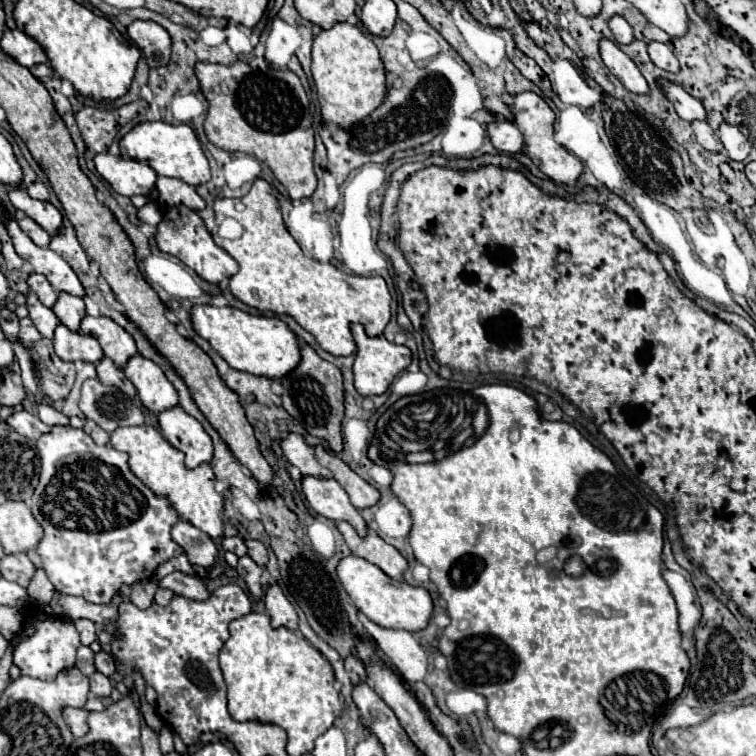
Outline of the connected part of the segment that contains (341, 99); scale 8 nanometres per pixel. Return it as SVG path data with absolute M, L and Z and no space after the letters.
M348 22L334 24L330 30L322 30L318 36L314 36L312 44L312 76L316 82L318 102L322 110L322 118L326 122L334 122L338 126L350 128L354 122L366 118L372 110L378 108L378 102L382 102L382 94L386 94L386 72L378 54L378 48L374 42L360 32L358 26L352 26Z

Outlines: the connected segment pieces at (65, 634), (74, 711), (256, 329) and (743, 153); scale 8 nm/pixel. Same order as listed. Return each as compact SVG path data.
M32 614L26 616L26 626L34 628L32 636L24 636L18 646L14 648L14 664L22 670L22 674L40 678L40 680L54 680L58 672L72 668L76 660L76 650L80 646L78 632L74 628L74 622L68 618L30 618Z
M66 708L64 710L64 720L76 738L86 736L86 732L88 732L86 718L88 718L88 710L84 710L84 708Z
M210 304L192 306L190 316L194 330L236 370L266 378L282 378L282 374L298 366L298 340L280 318L254 316L232 306L216 308Z
M722 124L718 128L718 138L722 140L728 156L736 162L746 162L752 146L746 140L746 136L738 130L738 126L730 126L730 124Z

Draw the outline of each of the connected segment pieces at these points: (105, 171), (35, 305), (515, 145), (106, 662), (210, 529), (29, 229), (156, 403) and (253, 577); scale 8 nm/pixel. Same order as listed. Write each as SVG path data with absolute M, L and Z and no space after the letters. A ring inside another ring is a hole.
M108 152L94 156L94 166L98 174L122 196L136 196L136 194L148 194L156 184L156 174L150 170L150 166L126 160L120 156L112 156Z
M34 292L28 294L26 308L28 308L28 312L30 312L30 320L34 322L36 330L38 330L44 338L52 340L52 338L54 338L54 330L56 330L56 326L58 326L56 314L54 314L50 308L42 306L42 302L38 302L38 296L36 296Z
M490 122L486 126L486 132L488 132L488 138L490 138L492 146L498 152L516 154L524 146L522 132L514 126L514 122Z
M98 652L96 654L96 670L102 672L104 676L112 676L116 672L116 662L112 658L112 654L108 652Z
M136 426L136 428L118 428L110 434L112 448L120 452L128 452L130 470L156 494L170 500L170 506L178 512L178 516L198 530L210 534L210 538L223 536L224 498L214 490L216 476L208 464L202 464L194 470L184 466L184 458L180 450L174 450L164 436L152 426Z
M22 218L18 220L18 226L30 236L30 240L38 246L48 246L50 244L50 236L46 234L46 230L42 230L32 218Z
M136 354L134 358L130 358L128 366L124 368L124 374L136 386L138 398L152 414L158 416L160 412L178 406L178 392L168 382L160 366L152 360Z
M242 556L238 560L238 566L236 566L236 572L240 574L240 578L244 578L246 586L248 586L248 592L254 596L254 598L260 598L262 596L262 586L260 586L260 574L262 574L262 566L258 566L250 556Z

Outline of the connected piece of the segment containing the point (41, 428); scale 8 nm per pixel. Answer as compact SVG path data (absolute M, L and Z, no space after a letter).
M22 410L22 412L16 412L16 414L10 414L6 418L6 424L10 428L14 428L18 434L26 436L26 438L32 438L32 440L38 440L42 434L48 434L50 432L50 426L46 426L38 416Z

